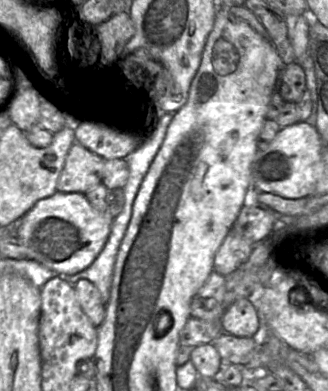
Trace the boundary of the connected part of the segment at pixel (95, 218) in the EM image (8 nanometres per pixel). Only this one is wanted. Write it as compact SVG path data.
M56 191L53 195L39 200L25 215L23 215L23 217L21 217L21 219L18 220L18 224L16 224L16 238L24 246L28 247L31 250L32 252L31 260L34 260L43 265L44 267L51 269L57 274L57 276L71 276L88 268L97 258L97 256L102 251L109 237L113 219L114 218L111 217L110 214L108 213L108 207L105 212L97 211L90 205L90 203L88 202L83 193L79 192L65 193Z

